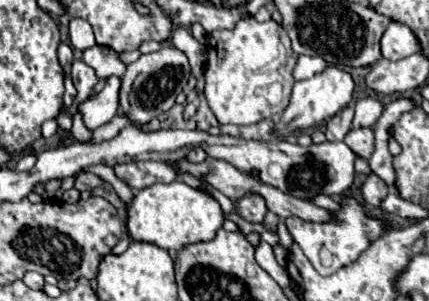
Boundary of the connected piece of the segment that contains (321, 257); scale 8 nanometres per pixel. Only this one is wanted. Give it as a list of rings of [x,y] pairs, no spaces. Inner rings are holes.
[[[344,196],[340,200],[340,210],[332,212],[332,216],[334,216],[334,220],[324,222],[324,224],[312,224],[312,222],[300,220],[298,216],[290,216],[284,220],[294,242],[302,248],[306,258],[312,262],[312,266],[322,276],[330,276],[338,268],[344,268],[344,266],[356,262],[360,252],[364,252],[368,248],[368,244],[372,244],[372,240],[378,240],[388,230],[392,230],[392,226],[386,220],[370,216],[366,212],[366,206],[362,202],[358,202],[354,196]],[[386,226],[388,226],[388,230],[386,230]]]

